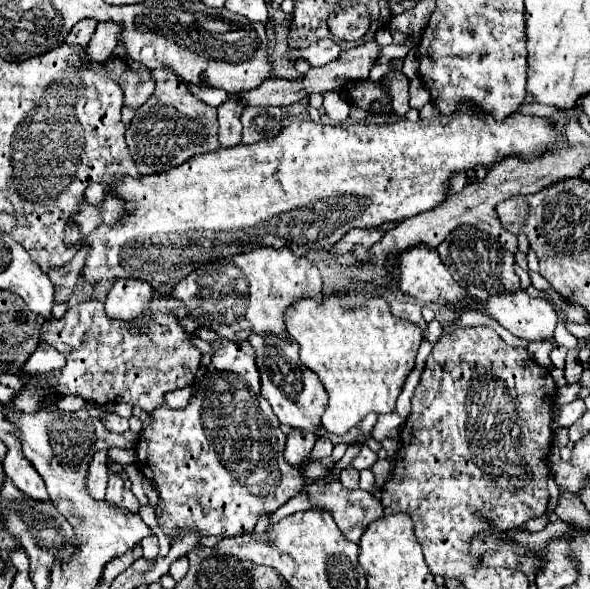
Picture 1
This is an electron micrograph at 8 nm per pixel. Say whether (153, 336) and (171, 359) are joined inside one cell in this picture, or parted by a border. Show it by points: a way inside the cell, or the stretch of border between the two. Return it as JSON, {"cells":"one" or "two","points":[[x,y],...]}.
{"cells":"one","points":[[160,349]]}

